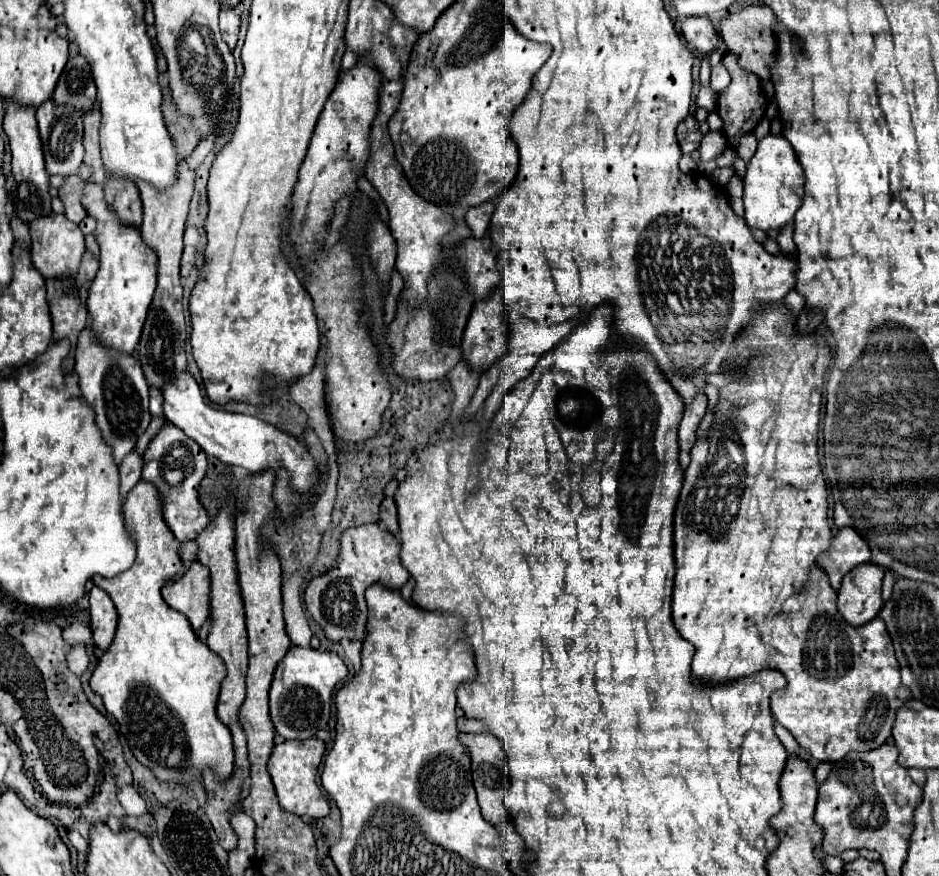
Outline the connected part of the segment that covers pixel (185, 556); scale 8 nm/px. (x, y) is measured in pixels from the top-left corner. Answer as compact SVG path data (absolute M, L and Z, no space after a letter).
M194 541L182 543L182 561L184 561L184 567L190 567L190 563L196 559L196 553L198 553L198 545Z

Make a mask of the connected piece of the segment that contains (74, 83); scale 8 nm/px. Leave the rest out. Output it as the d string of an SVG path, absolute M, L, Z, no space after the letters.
M82 55L68 59L52 99L58 105L74 105L78 111L86 111L96 103L94 77L90 65Z

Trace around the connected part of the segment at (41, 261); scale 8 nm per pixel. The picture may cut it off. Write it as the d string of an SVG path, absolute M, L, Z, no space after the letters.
M52 213L48 217L34 219L34 223L30 225L30 235L32 235L32 263L46 279L78 273L80 259L84 253L84 235L76 223L68 221L60 213Z

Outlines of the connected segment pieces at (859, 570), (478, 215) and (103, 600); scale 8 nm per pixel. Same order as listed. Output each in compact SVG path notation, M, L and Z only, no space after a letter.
M862 563L842 579L842 587L838 591L838 611L854 627L872 621L882 609L880 587L884 571L886 569L880 565Z
M486 201L478 207L470 207L470 211L466 213L466 223L472 229L474 237L482 237L486 233L488 225L490 225L490 219L494 215L494 207L496 207L496 203Z
M92 587L90 591L90 629L92 629L92 639L94 645L100 649L108 649L114 635L116 635L116 607L112 599L102 591L100 587Z

